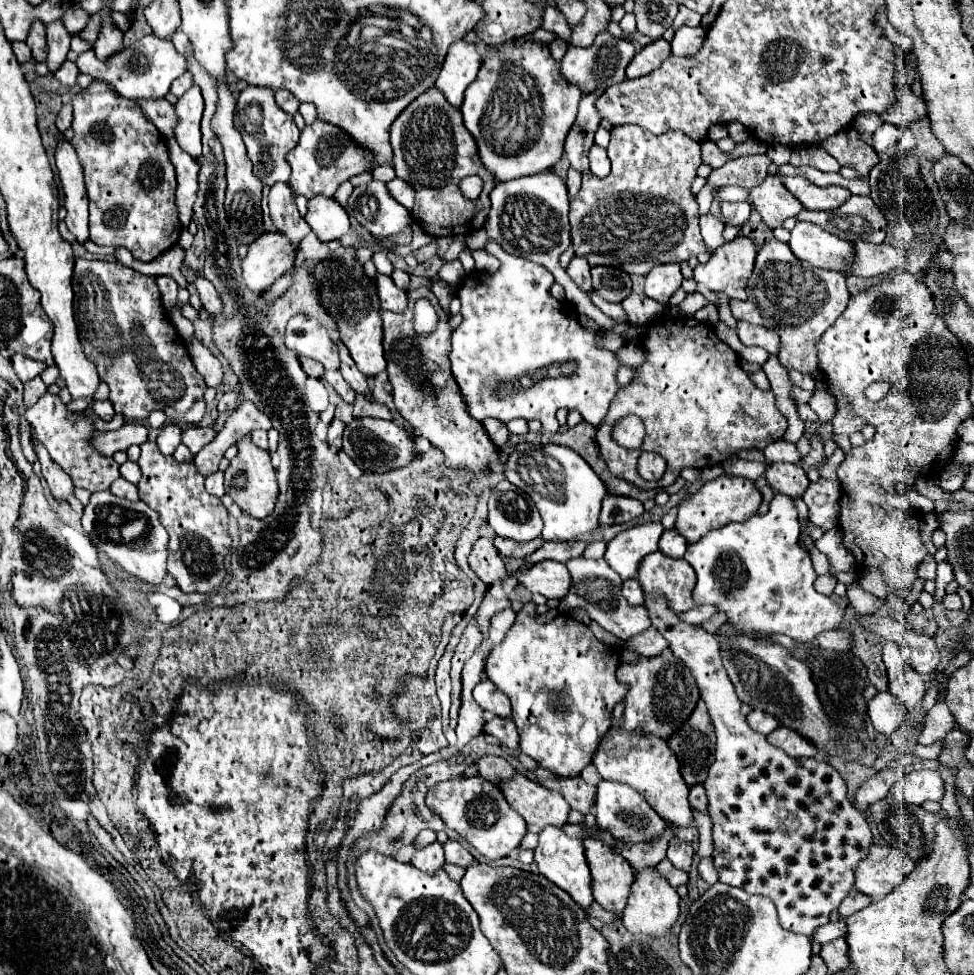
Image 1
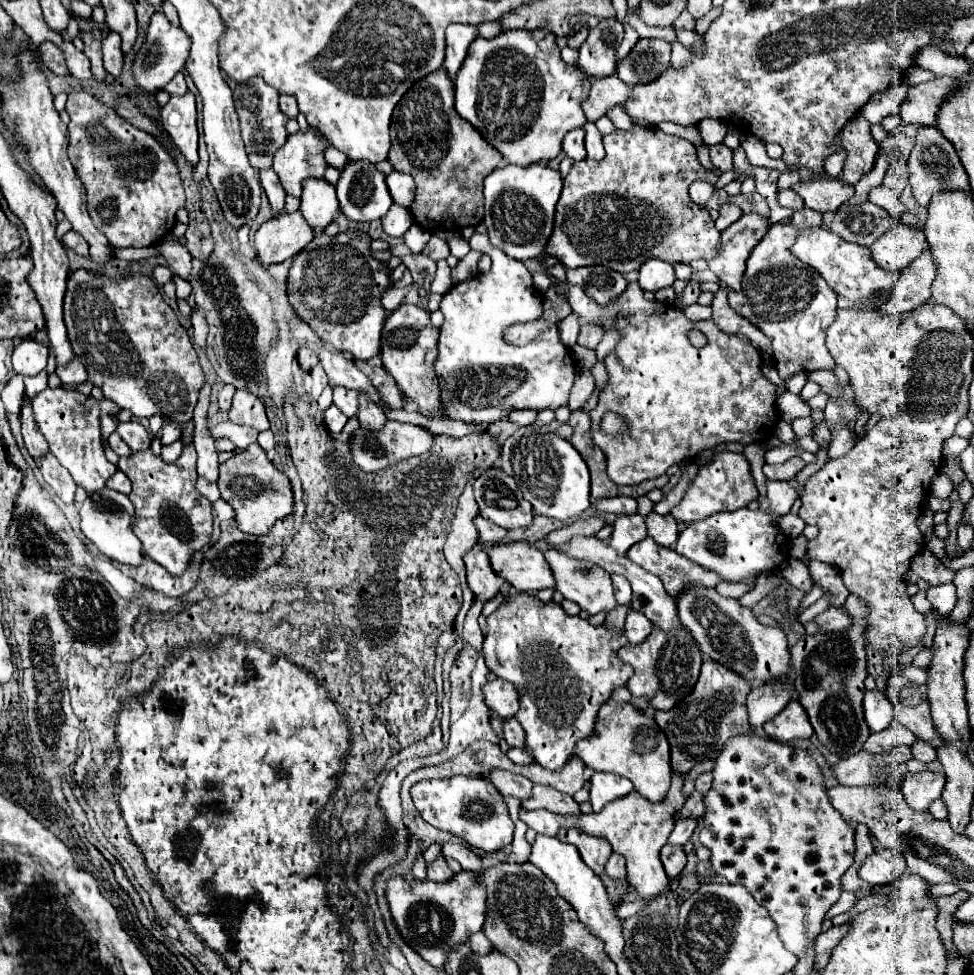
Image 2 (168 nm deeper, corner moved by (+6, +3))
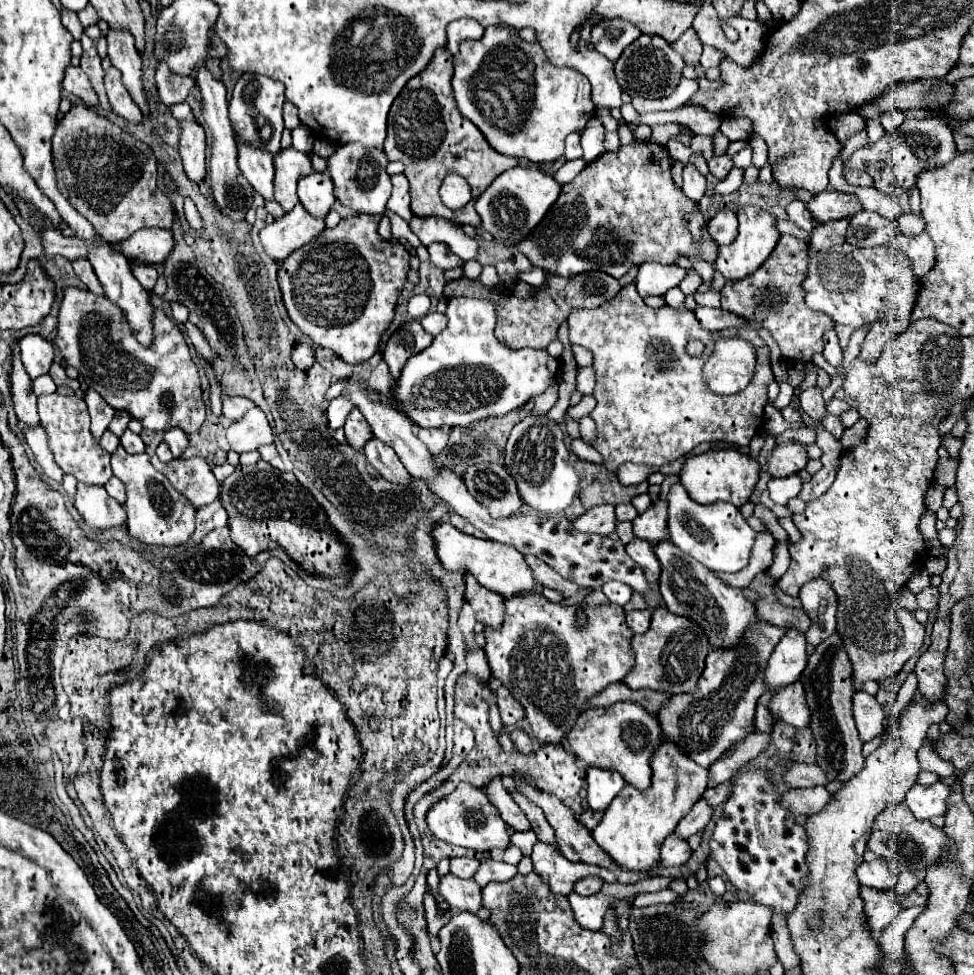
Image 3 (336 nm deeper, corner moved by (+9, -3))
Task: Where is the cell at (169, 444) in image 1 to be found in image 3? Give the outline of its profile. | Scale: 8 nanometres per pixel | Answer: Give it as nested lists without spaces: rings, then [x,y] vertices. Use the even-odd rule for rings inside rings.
[[[178,428],[166,430],[166,432],[164,432],[164,442],[168,444],[168,448],[170,448],[170,452],[174,454],[174,458],[180,458],[180,454],[182,454],[182,452],[186,450],[186,446],[188,446],[186,434],[184,434],[182,430],[178,430]]]

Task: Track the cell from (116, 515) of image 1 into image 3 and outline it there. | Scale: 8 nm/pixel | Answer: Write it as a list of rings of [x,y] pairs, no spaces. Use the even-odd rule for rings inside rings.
[[[78,484],[74,506],[92,532],[122,528],[126,524],[124,508],[114,498],[110,498],[102,486]]]

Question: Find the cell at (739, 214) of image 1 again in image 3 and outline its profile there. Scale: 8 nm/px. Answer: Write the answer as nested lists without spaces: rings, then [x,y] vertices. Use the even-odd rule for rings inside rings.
[[[720,210],[710,222],[708,232],[718,244],[730,244],[738,234],[738,220],[732,210]]]

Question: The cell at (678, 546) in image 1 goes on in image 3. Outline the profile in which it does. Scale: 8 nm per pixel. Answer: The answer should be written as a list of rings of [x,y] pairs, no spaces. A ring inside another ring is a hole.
[[[660,500],[658,504],[652,504],[644,514],[638,514],[638,518],[632,522],[634,534],[646,542],[658,544],[668,538],[668,504]]]

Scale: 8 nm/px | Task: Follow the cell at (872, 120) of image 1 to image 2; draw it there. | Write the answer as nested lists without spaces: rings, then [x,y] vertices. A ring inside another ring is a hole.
[[[899,82],[899,84],[891,84],[889,88],[885,88],[885,92],[877,92],[877,96],[873,96],[873,100],[869,100],[869,104],[865,104],[865,108],[861,108],[861,114],[871,122],[871,124],[879,124],[887,114],[897,112],[897,108],[901,108],[905,96],[907,96],[909,84]]]

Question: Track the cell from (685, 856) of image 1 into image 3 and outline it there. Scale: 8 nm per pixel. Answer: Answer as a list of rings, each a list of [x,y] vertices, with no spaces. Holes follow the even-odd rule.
[[[698,800],[698,802],[692,806],[692,810],[690,810],[684,818],[680,818],[674,834],[676,834],[678,838],[686,840],[686,838],[690,838],[692,834],[702,832],[704,826],[708,824],[710,816],[712,816],[712,808],[710,808],[704,800]]]

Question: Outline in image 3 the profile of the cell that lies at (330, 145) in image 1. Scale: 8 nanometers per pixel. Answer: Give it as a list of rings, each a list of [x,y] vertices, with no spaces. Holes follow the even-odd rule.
[[[284,148],[274,156],[274,198],[278,204],[288,212],[298,204],[296,196],[296,182],[302,176],[308,176],[314,172],[310,156],[298,152],[296,148]]]

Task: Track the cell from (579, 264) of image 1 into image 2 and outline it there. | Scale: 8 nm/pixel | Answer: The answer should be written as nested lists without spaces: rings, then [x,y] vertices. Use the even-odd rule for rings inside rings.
[[[629,282],[625,292],[605,306],[593,302],[579,286],[569,286],[567,300],[573,308],[573,314],[579,316],[581,324],[599,324],[603,330],[617,330],[621,336],[619,344],[605,356],[609,382],[599,394],[597,408],[589,414],[593,442],[605,452],[607,474],[615,484],[631,486],[643,480],[657,478],[665,474],[669,466],[679,464],[685,458],[695,458],[701,450],[715,448],[725,442],[741,442],[743,446],[751,442],[763,442],[769,438],[769,422],[773,434],[773,428],[777,424],[777,388],[763,376],[761,354],[749,344],[749,338],[725,334],[717,328],[717,324],[713,324],[713,320],[691,322],[673,304],[663,304],[659,300],[649,302],[645,300],[643,290],[637,282]],[[691,328],[699,328],[701,332],[705,332],[709,340],[705,348],[695,348],[689,344],[687,332]],[[607,412],[615,412],[625,420],[625,432],[605,434],[601,430],[601,420]]]

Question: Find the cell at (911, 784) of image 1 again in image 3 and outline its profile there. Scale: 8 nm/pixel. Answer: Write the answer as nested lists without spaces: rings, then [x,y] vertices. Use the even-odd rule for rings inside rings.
[[[936,782],[932,786],[914,784],[906,794],[906,804],[912,814],[920,820],[930,820],[934,816],[942,816],[946,810],[946,798],[950,794],[950,786]]]

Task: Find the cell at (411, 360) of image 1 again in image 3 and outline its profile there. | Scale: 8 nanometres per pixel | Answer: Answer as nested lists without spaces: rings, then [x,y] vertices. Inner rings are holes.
[[[418,320],[412,322],[404,322],[388,340],[386,348],[384,348],[384,362],[390,368],[390,374],[394,380],[398,380],[398,376],[402,374],[404,364],[420,354],[422,350],[426,350],[432,344],[432,336],[420,326]]]

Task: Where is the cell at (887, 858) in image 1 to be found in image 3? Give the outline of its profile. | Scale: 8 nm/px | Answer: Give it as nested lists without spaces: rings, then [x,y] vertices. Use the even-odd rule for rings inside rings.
[[[878,858],[874,862],[862,862],[856,870],[856,876],[862,886],[870,886],[876,890],[892,890],[898,880],[898,868]]]

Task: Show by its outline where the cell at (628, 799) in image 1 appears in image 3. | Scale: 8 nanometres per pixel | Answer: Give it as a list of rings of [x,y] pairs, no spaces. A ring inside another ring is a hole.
[[[590,768],[586,774],[588,782],[588,804],[592,810],[606,810],[608,804],[616,798],[616,794],[626,786],[624,778],[620,774],[614,774],[610,770],[598,770]]]

